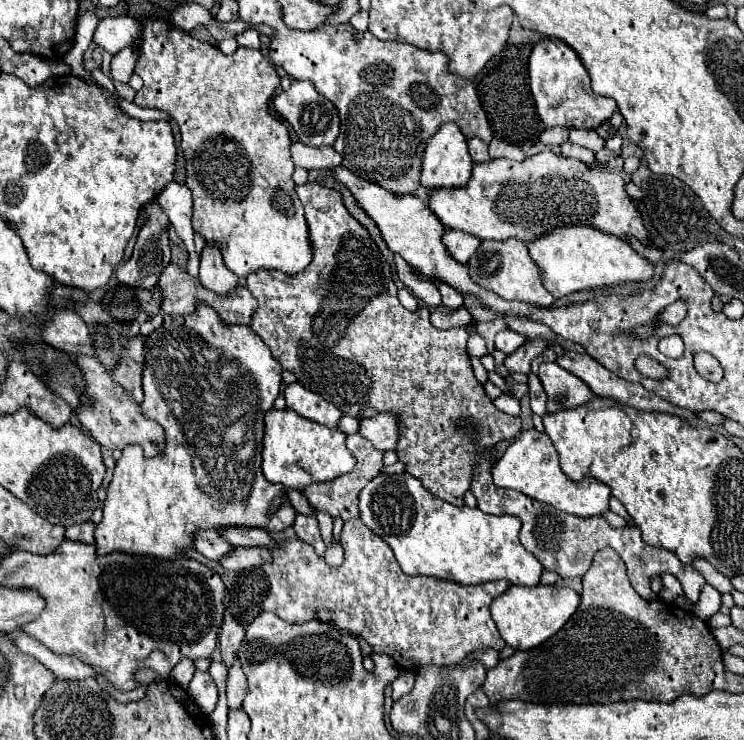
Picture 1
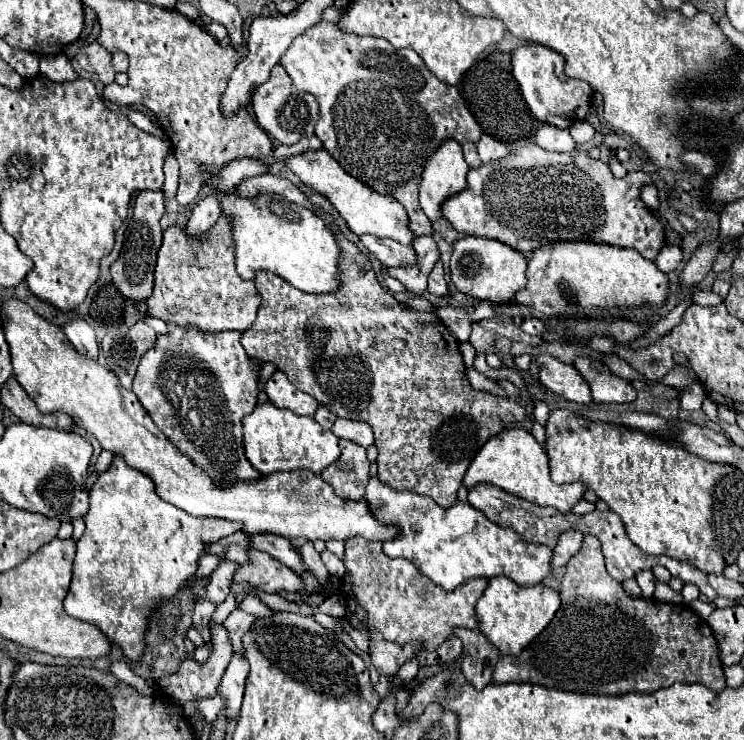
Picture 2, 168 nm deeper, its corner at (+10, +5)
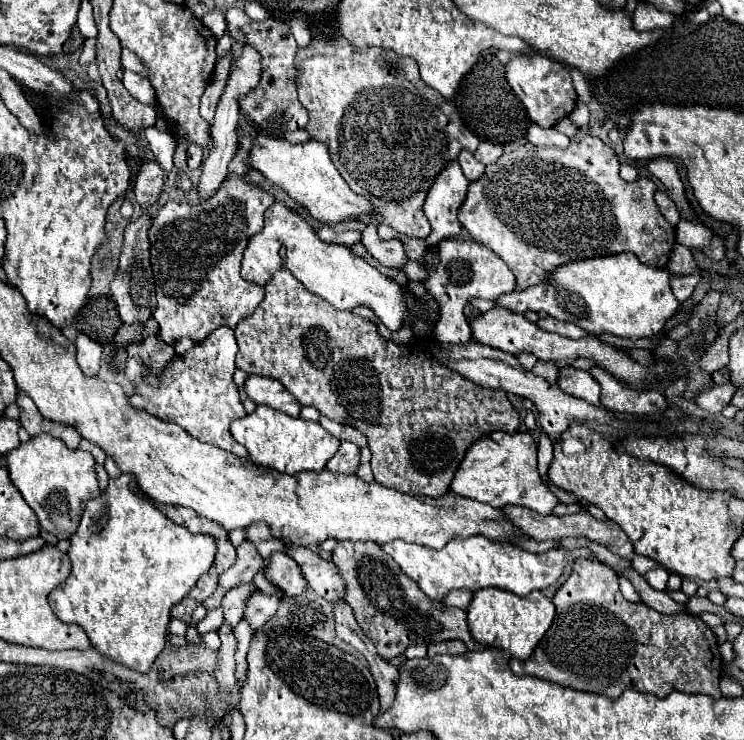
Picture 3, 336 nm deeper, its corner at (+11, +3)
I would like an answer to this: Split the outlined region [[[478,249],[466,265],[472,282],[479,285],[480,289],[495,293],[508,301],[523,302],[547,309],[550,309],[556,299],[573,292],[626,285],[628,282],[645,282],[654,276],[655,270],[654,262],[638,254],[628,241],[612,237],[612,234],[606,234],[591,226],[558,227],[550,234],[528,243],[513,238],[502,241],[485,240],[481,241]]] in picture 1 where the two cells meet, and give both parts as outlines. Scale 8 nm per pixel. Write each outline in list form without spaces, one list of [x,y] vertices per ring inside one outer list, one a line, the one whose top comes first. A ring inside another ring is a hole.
[[[591,226],[558,227],[550,234],[528,242],[527,249],[540,270],[545,289],[555,299],[581,290],[626,285],[628,282],[641,283],[654,276],[654,262],[638,254],[628,241]]]
[[[513,238],[502,241],[485,240],[481,241],[478,249],[466,265],[472,282],[479,285],[480,289],[495,293],[508,301],[550,309],[556,299],[545,289],[540,278],[540,270],[529,255],[526,242]]]

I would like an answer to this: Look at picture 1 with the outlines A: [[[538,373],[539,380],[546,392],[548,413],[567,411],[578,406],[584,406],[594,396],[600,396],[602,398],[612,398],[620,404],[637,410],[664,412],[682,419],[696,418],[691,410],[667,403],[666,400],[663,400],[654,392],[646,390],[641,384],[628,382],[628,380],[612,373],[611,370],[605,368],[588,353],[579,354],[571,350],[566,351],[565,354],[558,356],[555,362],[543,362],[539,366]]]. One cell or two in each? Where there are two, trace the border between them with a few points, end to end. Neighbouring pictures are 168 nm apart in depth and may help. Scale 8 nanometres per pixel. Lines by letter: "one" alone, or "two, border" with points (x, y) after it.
A: two, border (555, 361), (574, 373), (594, 395)

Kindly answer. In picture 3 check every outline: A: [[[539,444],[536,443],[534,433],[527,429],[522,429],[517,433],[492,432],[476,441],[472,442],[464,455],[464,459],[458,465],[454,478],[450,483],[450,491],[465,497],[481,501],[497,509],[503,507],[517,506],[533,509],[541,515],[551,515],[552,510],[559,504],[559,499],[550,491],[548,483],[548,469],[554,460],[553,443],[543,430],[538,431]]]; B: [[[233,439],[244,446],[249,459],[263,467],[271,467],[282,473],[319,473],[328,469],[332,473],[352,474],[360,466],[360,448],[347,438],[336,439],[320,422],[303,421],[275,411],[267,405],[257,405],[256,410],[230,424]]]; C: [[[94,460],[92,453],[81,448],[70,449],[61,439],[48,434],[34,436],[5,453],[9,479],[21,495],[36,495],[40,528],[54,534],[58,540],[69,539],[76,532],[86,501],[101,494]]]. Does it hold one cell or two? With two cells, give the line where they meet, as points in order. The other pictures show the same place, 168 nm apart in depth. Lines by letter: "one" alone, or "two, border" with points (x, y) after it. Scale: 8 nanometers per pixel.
A: two, border (537, 444), (536, 468), (540, 479), (545, 484)
B: two, border (341, 440), (336, 452), (328, 460), (325, 468)
C: one

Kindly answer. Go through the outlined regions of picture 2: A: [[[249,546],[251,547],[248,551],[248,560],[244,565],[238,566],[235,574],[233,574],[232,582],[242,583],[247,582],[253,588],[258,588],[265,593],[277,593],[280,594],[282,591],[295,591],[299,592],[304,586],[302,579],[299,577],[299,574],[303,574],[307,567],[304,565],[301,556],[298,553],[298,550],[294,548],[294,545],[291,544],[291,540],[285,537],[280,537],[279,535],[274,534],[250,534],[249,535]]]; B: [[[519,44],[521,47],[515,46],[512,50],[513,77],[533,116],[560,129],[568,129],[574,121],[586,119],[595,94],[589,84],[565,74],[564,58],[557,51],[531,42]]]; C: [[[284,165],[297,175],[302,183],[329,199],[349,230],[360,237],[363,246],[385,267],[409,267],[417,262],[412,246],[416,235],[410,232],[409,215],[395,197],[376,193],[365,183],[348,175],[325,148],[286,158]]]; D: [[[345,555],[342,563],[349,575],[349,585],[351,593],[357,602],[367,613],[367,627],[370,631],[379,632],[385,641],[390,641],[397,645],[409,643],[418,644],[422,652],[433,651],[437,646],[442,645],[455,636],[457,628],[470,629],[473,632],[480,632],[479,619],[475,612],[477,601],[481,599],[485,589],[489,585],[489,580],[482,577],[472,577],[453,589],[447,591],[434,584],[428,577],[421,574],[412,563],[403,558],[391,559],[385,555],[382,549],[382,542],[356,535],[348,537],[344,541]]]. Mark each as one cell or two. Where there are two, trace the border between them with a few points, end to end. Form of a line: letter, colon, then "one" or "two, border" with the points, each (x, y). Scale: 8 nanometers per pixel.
A: two, border (251, 548), (268, 552), (274, 558), (289, 566), (298, 575)
B: one
C: two, border (360, 238), (363, 234), (371, 234), (392, 238), (401, 244), (411, 246)
D: one

